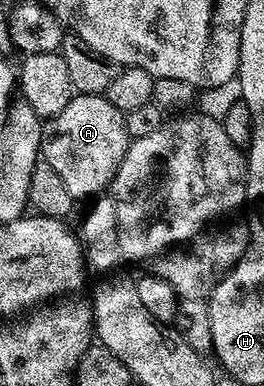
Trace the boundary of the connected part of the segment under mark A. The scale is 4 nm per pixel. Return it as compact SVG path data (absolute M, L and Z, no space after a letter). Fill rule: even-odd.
M75 93L56 116L42 122L41 161L52 164L64 188L76 200L93 199L109 191L132 139L128 136L126 116L101 94Z

